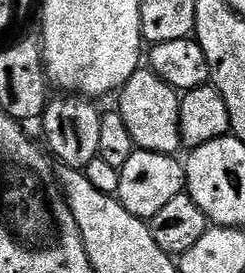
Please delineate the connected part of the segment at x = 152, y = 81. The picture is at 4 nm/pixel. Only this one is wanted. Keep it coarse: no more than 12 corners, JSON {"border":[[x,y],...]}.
{"border":[[147,66],[118,93],[139,151],[181,151],[180,97]]}

